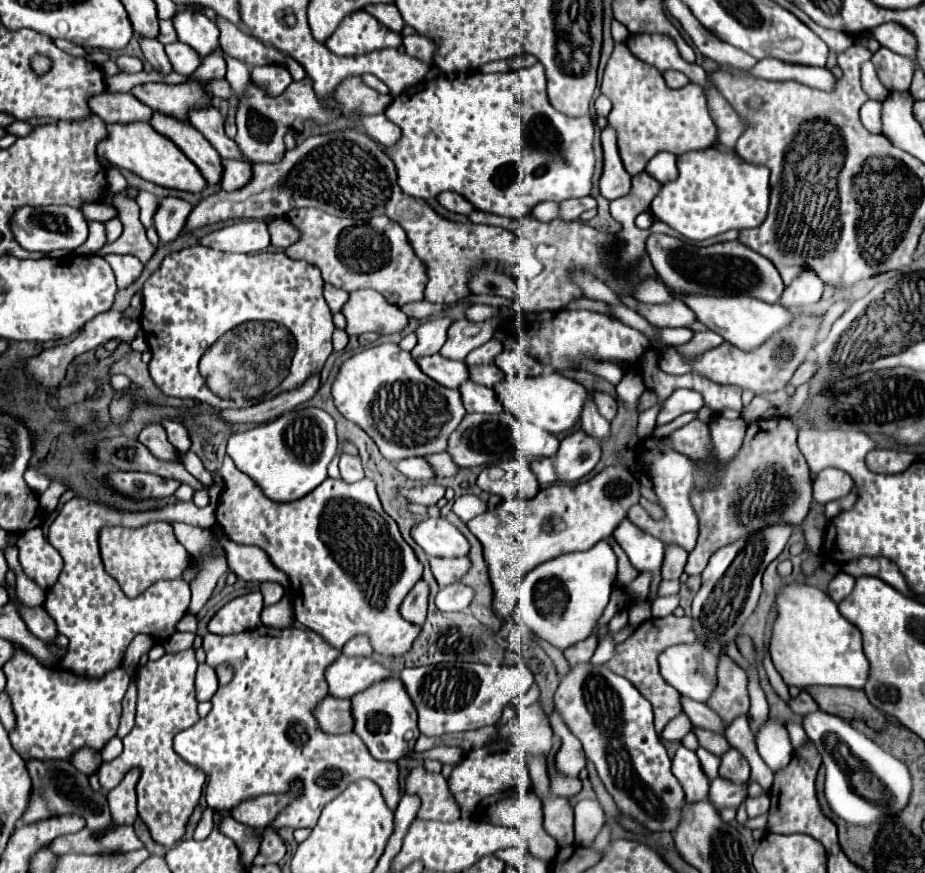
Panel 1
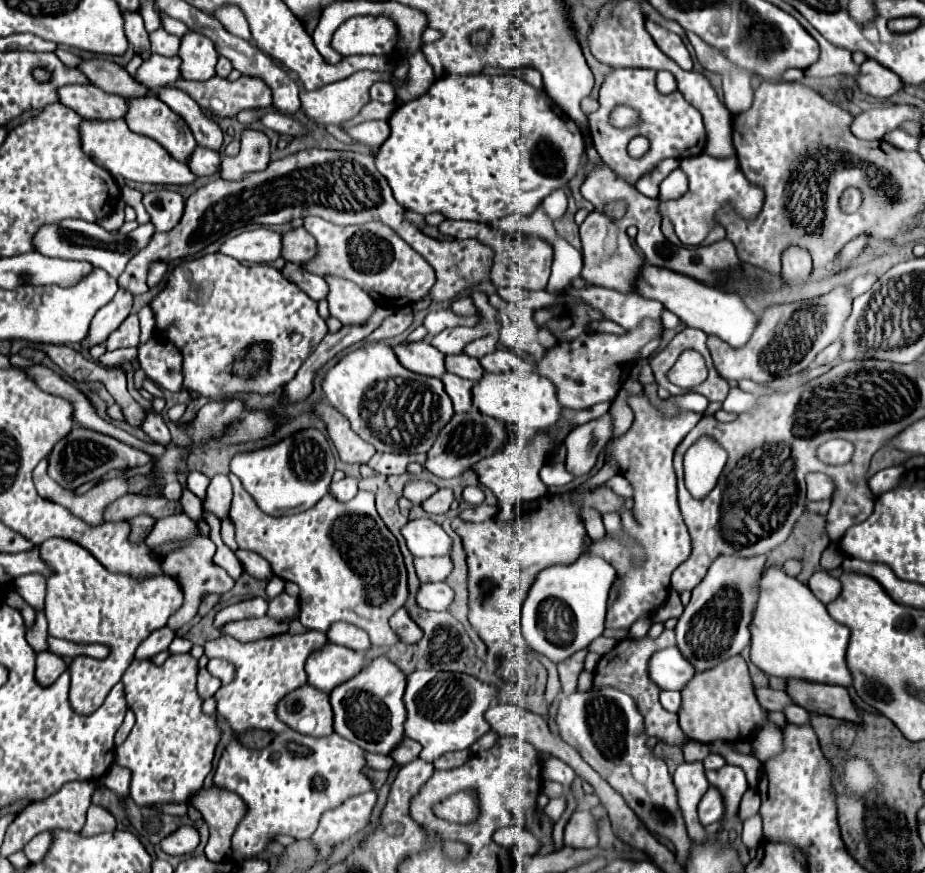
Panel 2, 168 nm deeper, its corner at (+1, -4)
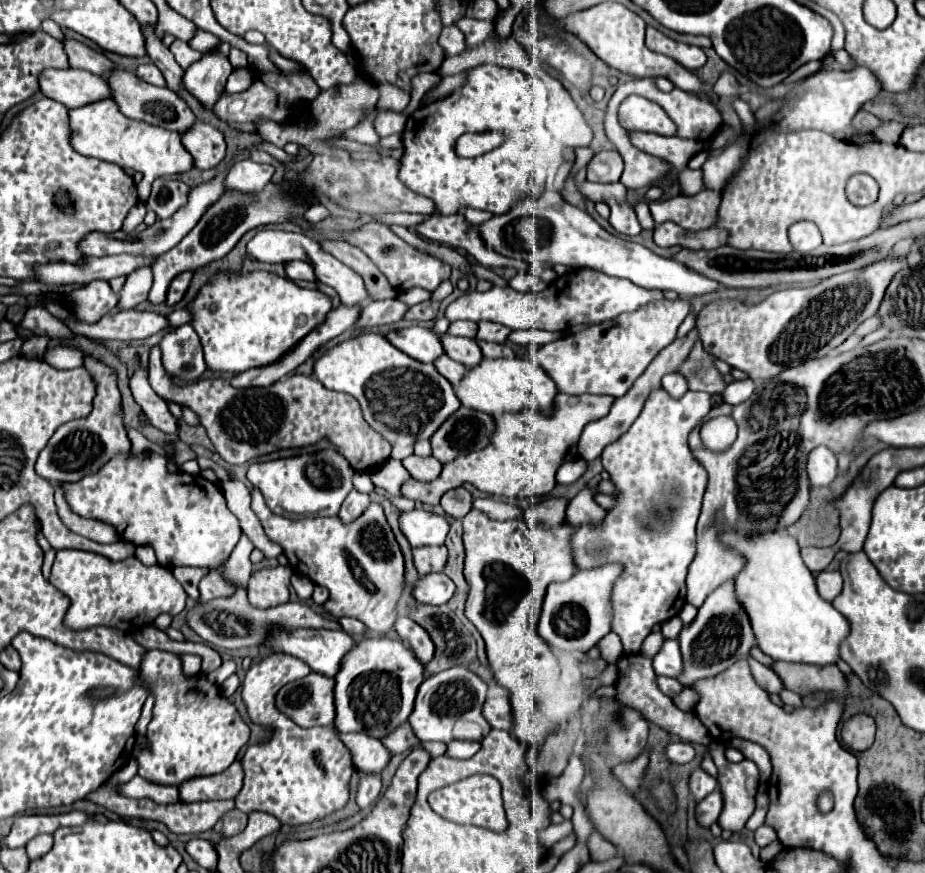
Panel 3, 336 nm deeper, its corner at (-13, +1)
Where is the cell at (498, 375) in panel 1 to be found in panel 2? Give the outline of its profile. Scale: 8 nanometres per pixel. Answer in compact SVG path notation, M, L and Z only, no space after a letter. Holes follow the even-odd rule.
M466 353L462 355L446 355L446 367L448 371L452 371L454 375L462 377L462 379L470 379L470 381L480 381L484 375L484 369L480 365L478 359L468 357Z

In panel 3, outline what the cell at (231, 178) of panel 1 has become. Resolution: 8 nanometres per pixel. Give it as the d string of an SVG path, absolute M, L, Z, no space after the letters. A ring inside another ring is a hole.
M194 122L192 128L180 134L182 146L190 152L194 166L200 170L214 168L226 154L222 132L204 122Z

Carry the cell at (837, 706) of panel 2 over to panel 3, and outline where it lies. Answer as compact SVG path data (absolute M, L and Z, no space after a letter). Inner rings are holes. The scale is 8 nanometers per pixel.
M774 662L772 670L778 674L778 678L788 690L800 696L816 690L842 692L846 688L846 678L836 664L808 666L808 664L792 664L792 662Z

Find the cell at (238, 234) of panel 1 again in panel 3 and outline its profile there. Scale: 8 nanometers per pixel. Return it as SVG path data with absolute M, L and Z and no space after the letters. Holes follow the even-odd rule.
M260 230L250 242L248 242L248 254L252 254L256 260L260 262L290 262L290 260L304 260L314 268L314 274L320 282L328 284L330 288L334 288L340 296L340 302L346 306L354 306L354 304L362 304L368 300L368 294L364 290L364 282L360 276L356 276L356 272L352 268L348 268L346 264L342 264L340 260L336 260L332 254L328 254L318 240L308 238L302 232L284 232L284 230Z

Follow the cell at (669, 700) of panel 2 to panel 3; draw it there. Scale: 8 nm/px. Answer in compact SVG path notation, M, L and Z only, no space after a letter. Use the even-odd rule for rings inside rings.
M656 676L656 684L658 684L658 688L660 688L666 696L670 696L670 698L674 698L676 694L682 692L682 686L680 686L680 682L676 682L676 678Z

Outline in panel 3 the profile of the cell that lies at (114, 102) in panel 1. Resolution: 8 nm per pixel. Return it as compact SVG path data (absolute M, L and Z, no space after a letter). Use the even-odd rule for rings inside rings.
M74 68L44 70L44 74L40 74L40 92L68 108L80 108L84 104L110 98L104 78Z

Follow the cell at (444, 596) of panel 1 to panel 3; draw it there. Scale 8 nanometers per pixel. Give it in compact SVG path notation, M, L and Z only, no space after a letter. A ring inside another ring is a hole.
M442 572L420 576L412 588L412 596L416 602L434 604L434 606L448 602L452 594L454 594L454 582Z

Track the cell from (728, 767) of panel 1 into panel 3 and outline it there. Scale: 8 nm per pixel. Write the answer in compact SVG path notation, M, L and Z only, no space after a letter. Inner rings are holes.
M710 744L708 746L712 760L716 760L716 768L718 768L718 784L720 784L720 792L724 798L724 808L722 814L718 818L718 824L722 830L730 830L734 834L744 830L746 820L752 816L756 804L754 804L754 796L756 796L756 788L758 788L758 780L760 780L760 770L752 760L742 760L738 764L732 764L726 760L724 756L724 746L722 744Z

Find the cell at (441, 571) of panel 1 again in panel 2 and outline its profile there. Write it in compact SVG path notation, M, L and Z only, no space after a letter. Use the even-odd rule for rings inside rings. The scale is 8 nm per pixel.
M422 557L422 559L414 559L414 567L416 567L418 579L422 583L446 581L446 577L454 569L450 557Z

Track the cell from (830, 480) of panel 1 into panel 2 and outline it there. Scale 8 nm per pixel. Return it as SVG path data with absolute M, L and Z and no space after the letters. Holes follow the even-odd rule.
M810 473L806 477L808 483L808 501L822 501L822 499L832 499L836 485L832 477L826 473Z

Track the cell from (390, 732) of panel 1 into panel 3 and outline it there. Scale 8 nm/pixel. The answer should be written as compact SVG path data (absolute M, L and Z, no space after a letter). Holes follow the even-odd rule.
M366 636L358 640L342 658L336 674L334 726L340 732L364 732L372 738L390 734L408 720L418 686L424 682L424 666L400 640L386 636Z

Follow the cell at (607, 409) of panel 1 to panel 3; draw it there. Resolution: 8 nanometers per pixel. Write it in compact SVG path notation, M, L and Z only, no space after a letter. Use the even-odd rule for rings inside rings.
M556 394L552 414L542 414L530 408L498 414L494 416L494 432L486 448L458 456L452 462L444 464L440 476L432 482L420 482L414 478L406 480L400 492L404 498L430 506L440 504L440 496L444 496L448 490L460 488L462 484L472 484L486 494L504 498L546 496L556 486L556 470L564 462L578 458L578 440L584 426L604 418L612 402L614 398L604 394Z

